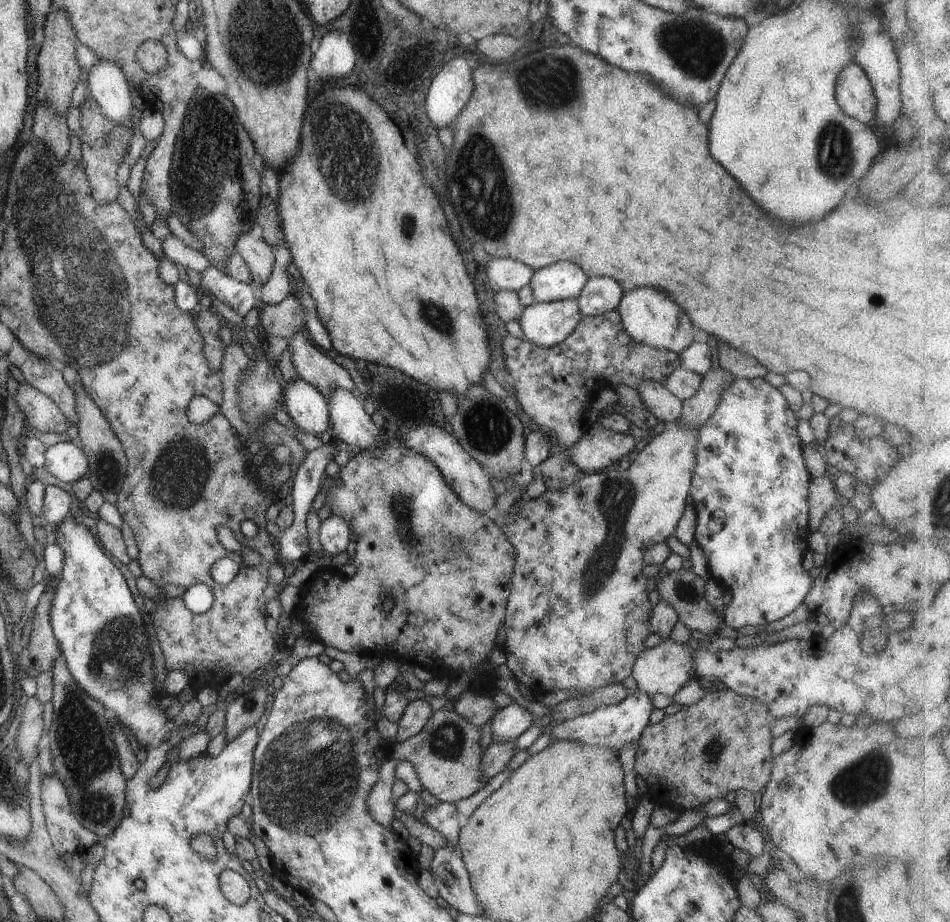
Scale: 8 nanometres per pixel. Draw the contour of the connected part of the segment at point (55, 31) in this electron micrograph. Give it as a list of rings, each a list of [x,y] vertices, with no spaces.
[[[57,9],[50,15],[46,15],[42,22],[43,40],[40,50],[36,56],[36,69],[38,70],[38,88],[36,96],[39,101],[43,101],[54,113],[60,117],[65,115],[70,107],[71,93],[75,84],[80,80],[80,66],[77,64],[75,56],[77,38],[72,29],[69,15],[61,9]]]

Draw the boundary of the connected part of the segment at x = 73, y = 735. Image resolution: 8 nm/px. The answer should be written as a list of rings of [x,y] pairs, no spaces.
[[[55,658],[52,667],[52,719],[47,730],[53,770],[61,779],[80,825],[99,838],[110,835],[123,818],[121,810],[128,805],[124,799],[126,778],[120,771],[120,760],[111,741],[111,724],[107,710],[91,698],[72,679],[66,664]]]

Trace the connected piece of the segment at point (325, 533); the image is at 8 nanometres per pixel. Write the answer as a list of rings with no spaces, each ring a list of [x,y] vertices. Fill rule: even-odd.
[[[330,514],[320,522],[318,528],[318,541],[322,546],[322,552],[331,557],[341,554],[347,548],[350,534],[348,522],[340,516]]]

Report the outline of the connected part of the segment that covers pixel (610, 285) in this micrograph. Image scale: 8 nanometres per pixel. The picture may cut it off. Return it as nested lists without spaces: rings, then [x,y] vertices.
[[[611,277],[588,278],[576,298],[580,316],[600,315],[615,309],[623,293],[624,290],[621,290],[617,281]]]

